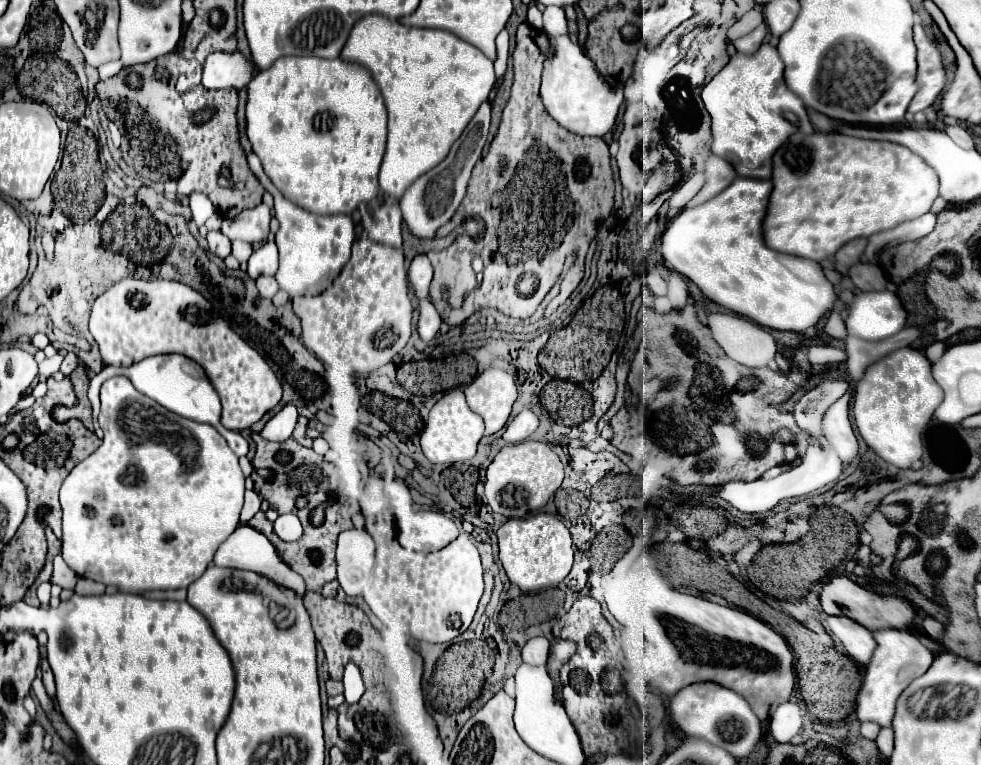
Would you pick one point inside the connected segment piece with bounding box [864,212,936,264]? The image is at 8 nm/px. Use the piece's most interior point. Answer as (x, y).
(925, 224)

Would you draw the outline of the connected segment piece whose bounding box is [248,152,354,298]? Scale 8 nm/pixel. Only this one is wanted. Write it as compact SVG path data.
M254 152L248 154L248 164L250 164L250 170L256 174L256 178L260 180L260 184L274 196L274 210L280 222L280 230L276 232L276 246L280 252L280 268L276 272L276 282L280 290L288 292L290 298L316 296L318 292L324 292L350 258L350 246L354 242L352 218L346 214L318 216L318 214L306 212L304 208L298 208L296 204L286 200L278 192L278 188L270 182L270 178L264 174L262 164Z

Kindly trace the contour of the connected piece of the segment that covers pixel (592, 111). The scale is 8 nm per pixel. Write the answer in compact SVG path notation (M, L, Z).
M568 35L562 36L548 36L550 48L552 48L552 55L548 56L544 61L544 72L542 72L542 88L540 88L540 96L542 102L546 106L546 112L566 130L570 130L572 134L578 136L604 136L614 128L616 122L616 114L618 108L624 100L622 96L622 86L614 88L598 74L594 62L582 52L582 48L578 44L572 44Z

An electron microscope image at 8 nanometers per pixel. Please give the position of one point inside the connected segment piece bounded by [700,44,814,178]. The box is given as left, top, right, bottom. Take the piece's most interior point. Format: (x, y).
(747, 99)

